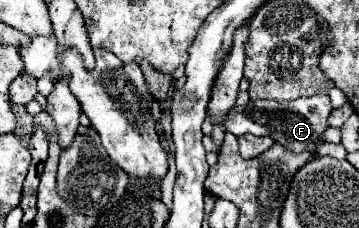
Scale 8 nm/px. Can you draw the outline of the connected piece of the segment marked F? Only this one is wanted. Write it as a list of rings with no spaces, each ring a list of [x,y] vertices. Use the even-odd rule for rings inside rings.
[[[310,96],[310,98],[300,98],[300,100],[290,100],[290,102],[276,102],[276,100],[256,100],[248,102],[240,108],[234,108],[226,116],[226,132],[232,132],[234,136],[244,136],[244,134],[254,134],[254,136],[270,136],[276,144],[282,148],[300,154],[300,152],[310,152],[316,154],[318,146],[324,144],[322,134],[330,128],[328,118],[332,114],[332,104],[328,96]]]

